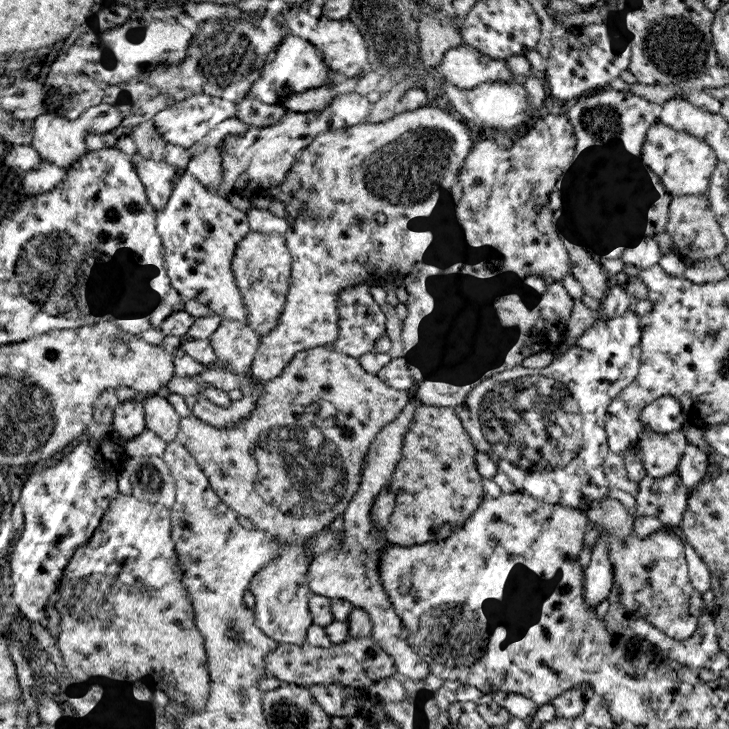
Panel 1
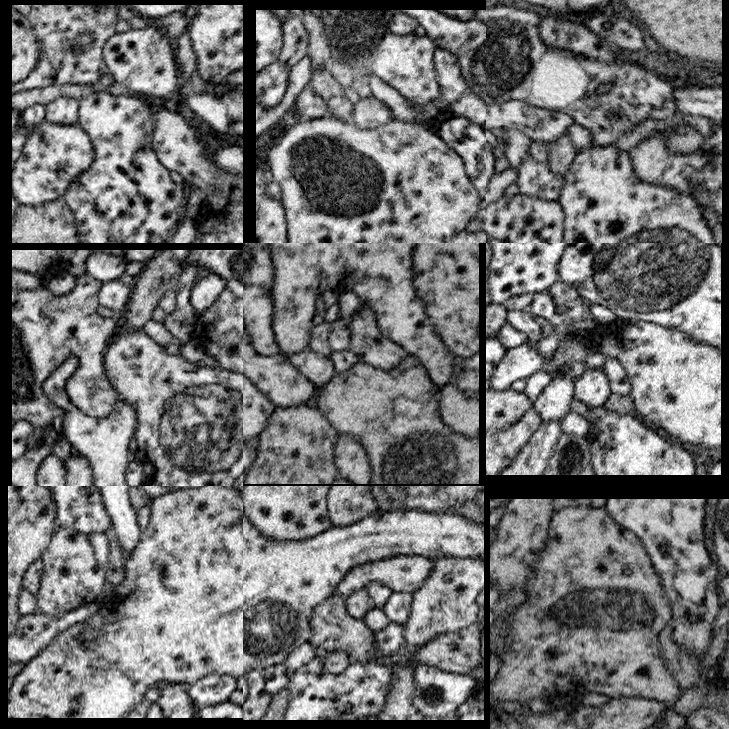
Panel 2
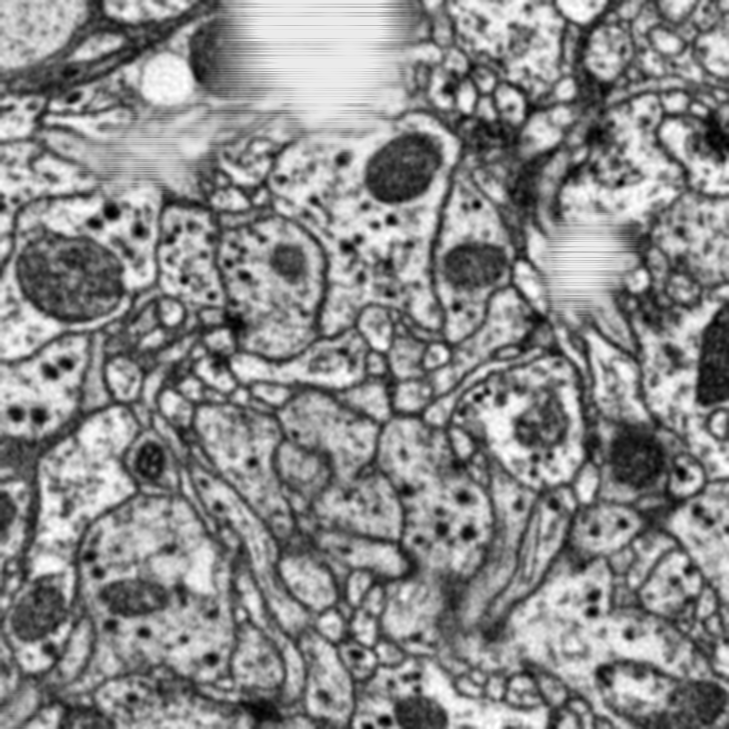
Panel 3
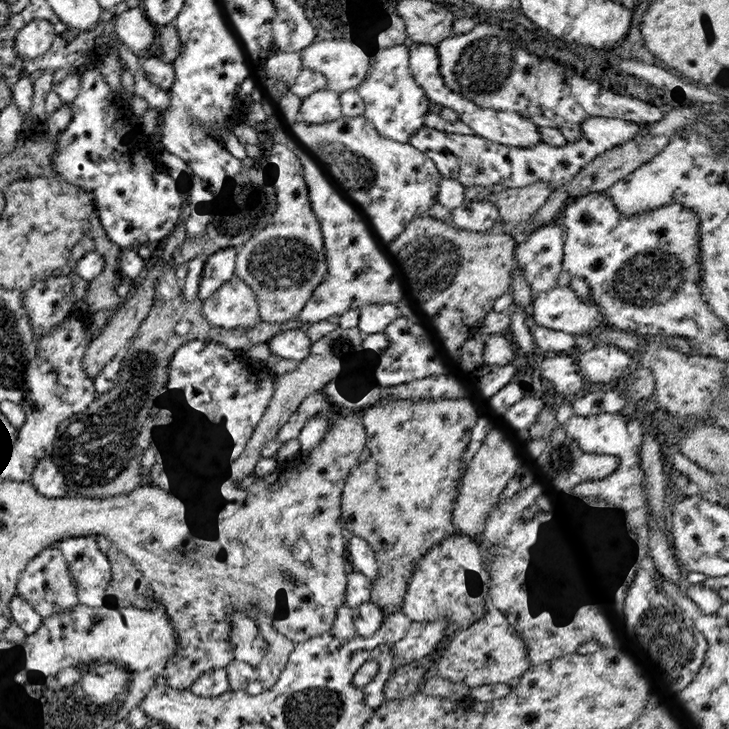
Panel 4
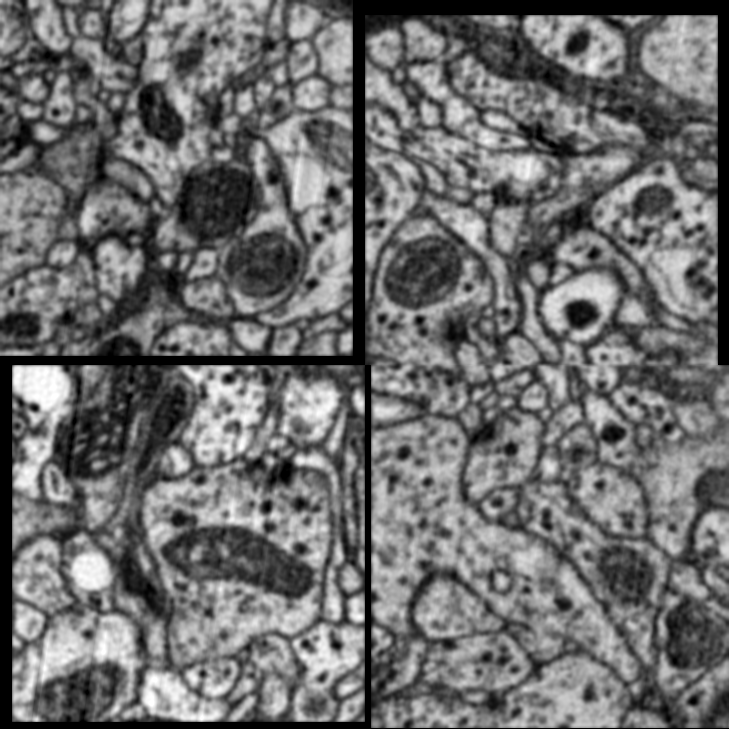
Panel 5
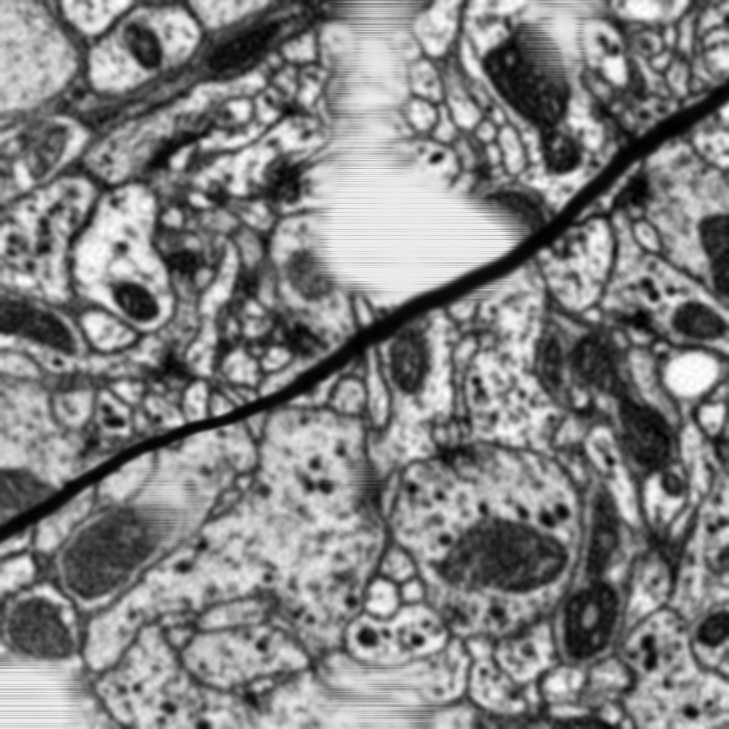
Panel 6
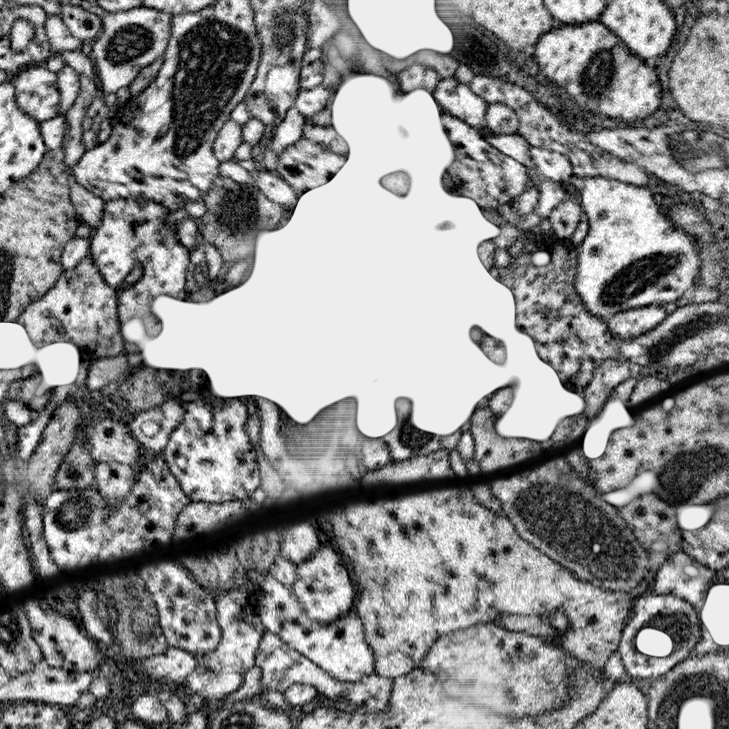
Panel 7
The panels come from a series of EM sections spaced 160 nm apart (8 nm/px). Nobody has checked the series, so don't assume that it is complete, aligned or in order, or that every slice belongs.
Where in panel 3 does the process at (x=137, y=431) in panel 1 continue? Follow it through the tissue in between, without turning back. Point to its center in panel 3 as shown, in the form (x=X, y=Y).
(x=125, y=380)

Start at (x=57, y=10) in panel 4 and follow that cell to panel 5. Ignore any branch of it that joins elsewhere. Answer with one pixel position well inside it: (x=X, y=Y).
(x=45, y=24)

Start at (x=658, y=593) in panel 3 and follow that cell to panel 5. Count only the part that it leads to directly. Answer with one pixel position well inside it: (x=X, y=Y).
(x=35, y=578)

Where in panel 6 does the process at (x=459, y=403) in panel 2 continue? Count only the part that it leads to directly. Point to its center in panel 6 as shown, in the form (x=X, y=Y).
(x=107, y=553)

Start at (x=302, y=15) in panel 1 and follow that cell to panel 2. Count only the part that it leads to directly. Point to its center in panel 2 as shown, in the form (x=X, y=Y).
(x=404, y=62)

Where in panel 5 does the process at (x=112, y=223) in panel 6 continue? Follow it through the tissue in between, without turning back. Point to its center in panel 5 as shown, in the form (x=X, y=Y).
(x=581, y=310)

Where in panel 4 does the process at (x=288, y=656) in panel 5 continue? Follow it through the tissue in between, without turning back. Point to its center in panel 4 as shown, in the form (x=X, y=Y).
(x=249, y=647)

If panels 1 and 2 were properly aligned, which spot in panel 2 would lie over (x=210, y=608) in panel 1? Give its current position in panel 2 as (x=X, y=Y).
(x=522, y=620)

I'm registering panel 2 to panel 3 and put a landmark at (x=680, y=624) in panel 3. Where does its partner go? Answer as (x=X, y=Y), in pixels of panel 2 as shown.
(x=56, y=613)

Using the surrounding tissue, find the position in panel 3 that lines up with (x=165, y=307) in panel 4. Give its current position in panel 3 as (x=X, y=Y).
(x=574, y=314)

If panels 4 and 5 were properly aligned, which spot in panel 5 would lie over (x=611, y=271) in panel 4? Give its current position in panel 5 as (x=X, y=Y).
(x=605, y=282)

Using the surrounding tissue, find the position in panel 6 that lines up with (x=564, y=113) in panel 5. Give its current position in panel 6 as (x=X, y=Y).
(x=159, y=108)

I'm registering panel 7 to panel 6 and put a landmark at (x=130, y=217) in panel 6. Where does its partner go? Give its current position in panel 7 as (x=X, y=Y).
(x=609, y=221)

